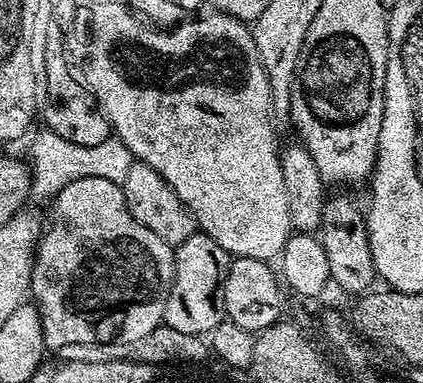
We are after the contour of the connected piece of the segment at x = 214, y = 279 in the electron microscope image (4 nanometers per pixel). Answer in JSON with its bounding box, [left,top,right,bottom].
[163,232,230,336]

